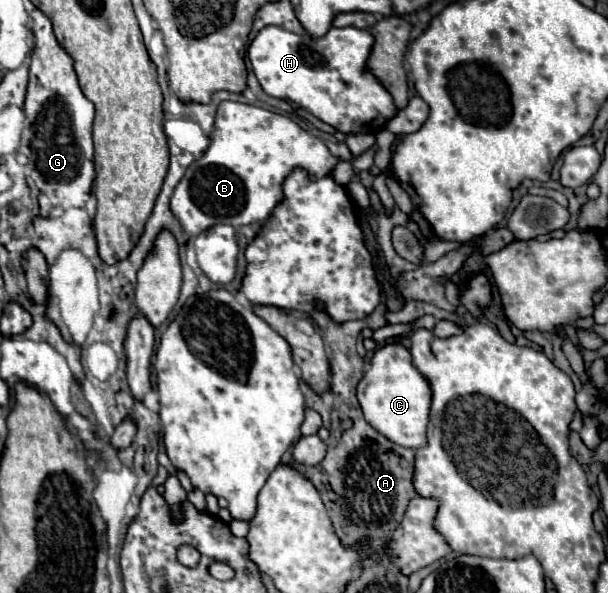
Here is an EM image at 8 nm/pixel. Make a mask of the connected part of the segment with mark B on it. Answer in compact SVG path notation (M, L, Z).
M223 101L215 115L215 127L209 137L209 147L199 161L193 161L187 167L187 173L175 187L171 195L171 211L188 238L196 237L201 231L217 223L227 223L235 229L255 221L265 223L271 217L271 211L279 203L283 203L283 181L291 175L291 171L303 169L309 179L321 179L329 175L337 161L339 159L331 155L321 139L309 135L288 116L255 105Z

